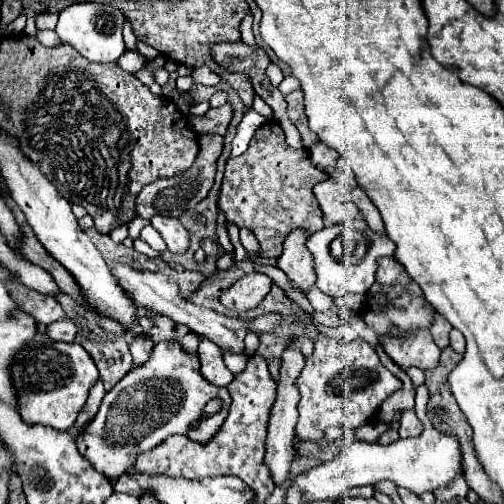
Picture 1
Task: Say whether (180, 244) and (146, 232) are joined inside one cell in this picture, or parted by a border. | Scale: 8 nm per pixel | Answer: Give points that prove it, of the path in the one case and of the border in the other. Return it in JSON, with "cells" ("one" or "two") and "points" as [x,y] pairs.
{"cells":"two","points":[[151,223],[151,225],[155,227],[157,231],[159,231],[161,237],[163,237],[163,239],[165,240],[165,243],[167,244],[167,250]]}

